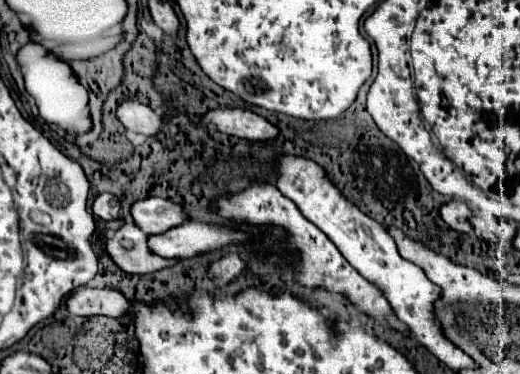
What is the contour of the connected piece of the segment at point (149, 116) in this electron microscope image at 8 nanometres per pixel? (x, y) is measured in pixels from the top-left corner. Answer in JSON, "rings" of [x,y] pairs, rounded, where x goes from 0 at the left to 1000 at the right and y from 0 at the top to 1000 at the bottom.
{"rings":[[[237,270],[221,297],[229,329],[244,350],[260,350],[271,361],[298,361],[310,345],[310,313],[283,281],[267,270]]]}

